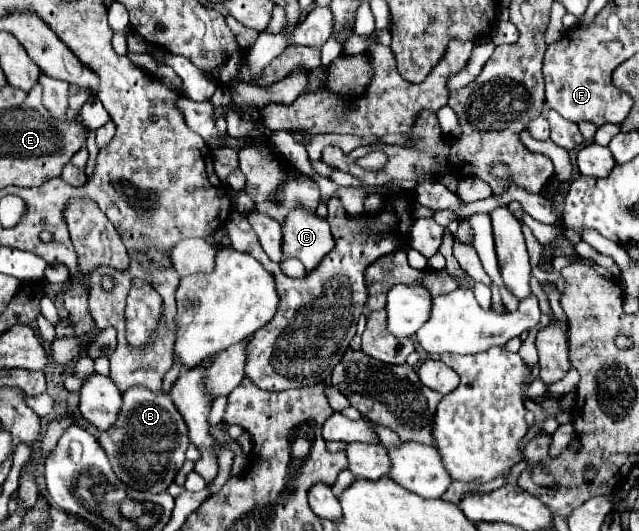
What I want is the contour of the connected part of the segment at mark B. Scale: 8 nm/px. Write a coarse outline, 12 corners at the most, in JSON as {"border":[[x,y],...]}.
{"border":[[124,392],[98,442],[116,476],[160,494],[186,460],[168,394]]}

